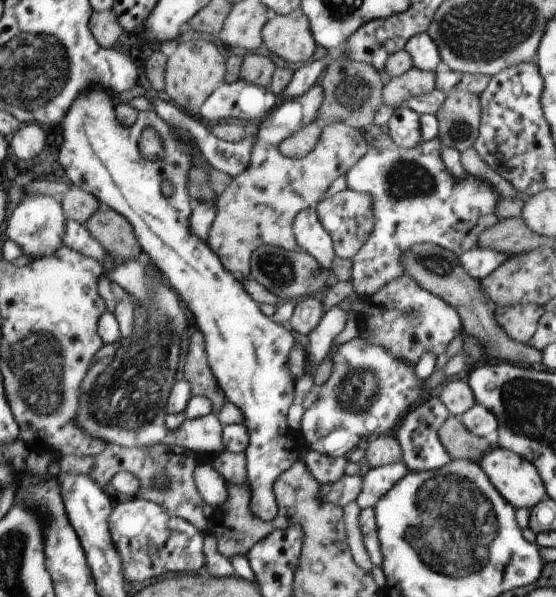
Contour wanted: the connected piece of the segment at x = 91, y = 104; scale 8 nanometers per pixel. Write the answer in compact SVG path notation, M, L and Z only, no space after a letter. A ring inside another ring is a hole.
M101 85L91 87L89 91L85 91L85 93L81 95L81 99L77 99L77 103L73 105L73 111L69 111L69 115L65 117L65 127L63 127L63 137L65 137L65 143L59 147L61 166L66 172L69 180L71 180L71 183L76 188L83 189L88 193L93 193L93 195L99 199L101 205L105 204L106 206L111 207L111 209L119 211L121 215L125 215L127 220L133 223L135 232L137 233L137 239L141 241L141 248L149 256L151 264L156 268L156 270L163 274L163 278L167 281L167 285L174 289L177 292L177 295L179 295L181 298L181 301L183 301L186 313L193 318L193 324L202 334L204 340L204 351L205 355L207 355L207 366L209 367L209 371L211 371L211 375L213 375L213 378L215 379L215 383L217 383L217 387L219 387L219 390L224 396L224 400L233 403L233 405L235 405L235 407L241 411L241 415L243 415L243 427L247 429L247 447L245 447L244 450L246 484L250 489L253 515L261 519L270 519L276 513L276 505L272 495L273 483L276 482L276 479L279 478L281 474L284 474L286 470L289 470L289 467L293 466L293 463L297 460L299 455L301 445L301 442L296 440L296 435L294 432L289 429L286 420L287 411L290 409L293 403L293 391L295 390L295 381L293 380L293 375L289 373L289 355L292 354L293 346L295 346L296 343L293 337L291 337L290 331L287 331L287 329L282 327L282 325L277 325L273 319L267 319L267 317L263 317L263 315L259 313L257 305L255 305L255 303L249 299L249 295L243 291L241 282L236 280L235 277L232 276L231 272L225 271L224 265L220 262L220 259L217 259L216 253L208 247L206 242L201 241L201 239L199 239L194 233L189 231L188 218L192 211L191 206L193 203L189 199L188 189L185 187L185 183L187 183L189 169L192 168L191 151L189 151L191 147L189 147L187 143L181 143L181 141L179 141L179 139L173 135L173 130L169 127L169 124L165 120L160 119L160 117L157 116L153 110L141 111L137 123L135 123L133 127L125 127L123 123L119 123L119 121L117 121L117 113L115 113L117 103L118 98L112 93L105 91L105 87L101 87ZM145 127L151 127L151 129L155 129L155 131L157 131L157 135L159 135L159 139L161 139L161 147L163 147L163 157L161 157L161 159L157 159L156 161L149 161L149 159L145 159L145 155L143 155L143 151L141 151L141 137L143 137ZM162 181L168 181L172 184L173 193L171 193L169 197L164 197L161 193L160 182Z

